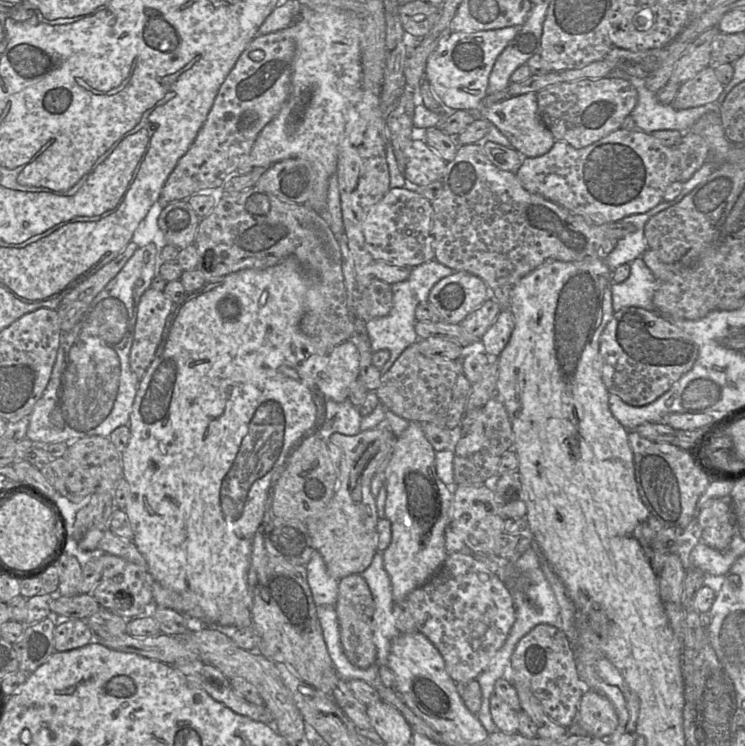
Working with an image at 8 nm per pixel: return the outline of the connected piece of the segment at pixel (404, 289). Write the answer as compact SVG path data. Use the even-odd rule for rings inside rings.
M435 259L422 263L411 269L409 277L401 282L391 285L393 299L392 308L388 315L373 318L367 321L366 328L373 353L386 349L390 352L390 357L380 369L381 375L385 374L401 355L401 353L411 344L418 340L415 332L415 310L419 303L428 302L428 296L433 286L441 279L453 274L455 270L449 268Z

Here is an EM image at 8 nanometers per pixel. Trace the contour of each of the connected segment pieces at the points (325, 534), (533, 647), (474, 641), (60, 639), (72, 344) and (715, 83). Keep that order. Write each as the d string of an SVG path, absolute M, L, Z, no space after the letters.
M386 420L376 428L361 431L357 435L349 436L333 433L331 442L337 446L341 454L341 464L338 473L338 486L327 507L303 521L308 529L314 549L320 553L328 574L341 580L351 574L361 574L371 564L377 551L378 543L378 512L376 498L371 493L371 481L379 465L387 454L387 430L390 429Z
M540 624L517 644L507 674L514 681L529 681L531 691L549 718L569 728L576 722L580 700L588 687L577 673L574 650L561 628Z
M458 552L448 554L439 571L424 585L413 590L407 601L416 629L439 650L447 673L457 684L477 680L506 642L516 621L512 596L498 575L473 557Z
M61 618L54 629L55 651L65 652L83 647L94 640L86 620Z
M149 243L146 246L138 247L133 256L127 261L121 271L97 294L93 299L87 310L82 315L80 321L66 333L62 333L61 344L58 349L55 364L52 369L52 373L44 390L42 396L36 402L32 413L29 415L29 425L26 432L26 437L33 442L42 443L58 443L65 442L67 444L74 440L90 436L102 436L109 437L112 431L122 425L128 425L130 413L134 399L138 390L138 385L141 379L132 371L130 367L129 357L130 350L134 340L135 325L137 320L137 311L140 299L143 293L151 287L154 276L157 275L157 247L154 243Z
M710 64L680 84L670 105L679 110L706 105L716 102L723 90L724 85L716 75L714 64Z

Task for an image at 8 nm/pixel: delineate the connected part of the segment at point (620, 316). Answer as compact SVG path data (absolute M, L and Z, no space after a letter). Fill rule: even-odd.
M640 307L614 312L600 336L602 380L608 392L631 406L647 405L670 389L694 365L698 347L668 320Z

